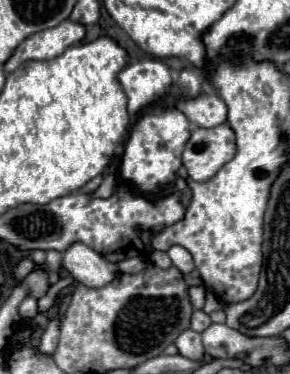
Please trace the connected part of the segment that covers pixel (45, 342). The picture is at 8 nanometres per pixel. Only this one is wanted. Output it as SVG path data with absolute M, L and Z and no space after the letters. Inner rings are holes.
M54 317L54 319L48 321L48 327L42 333L40 351L52 355L54 349L56 349L56 345L58 345L58 335L60 335L60 317Z

